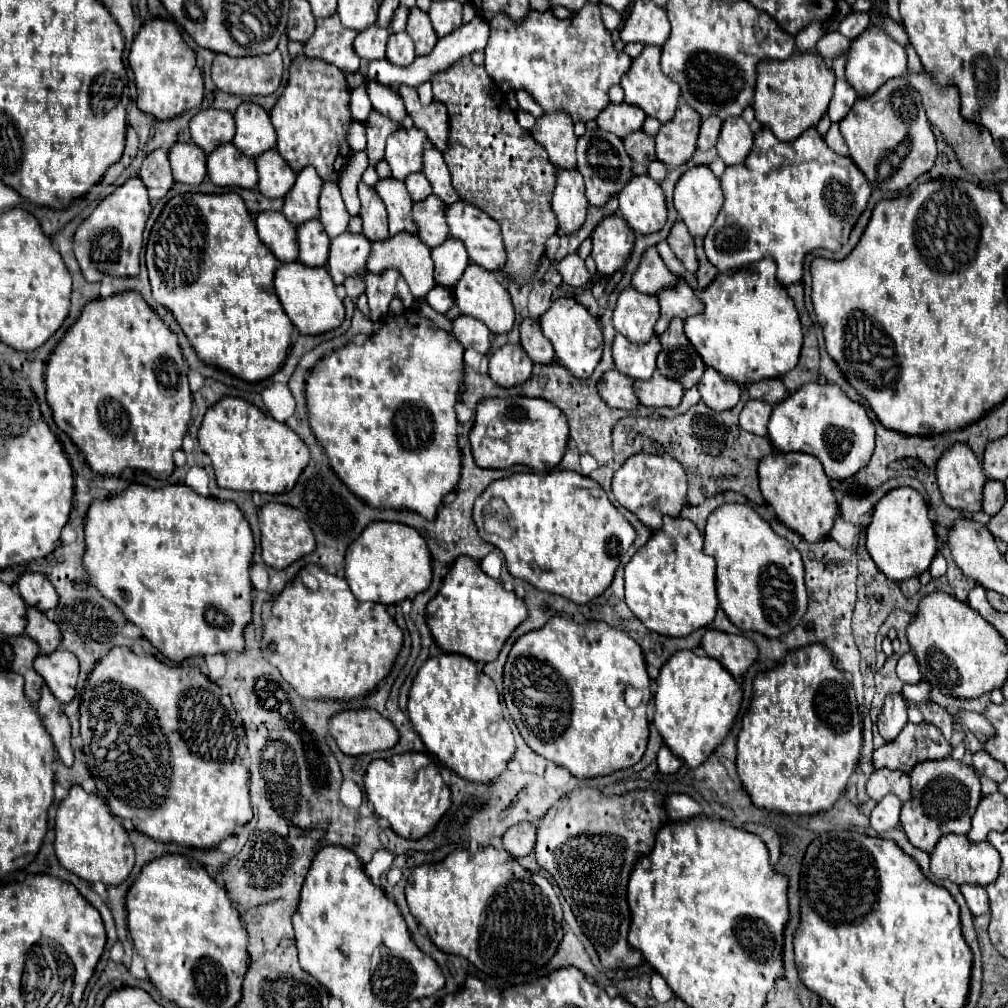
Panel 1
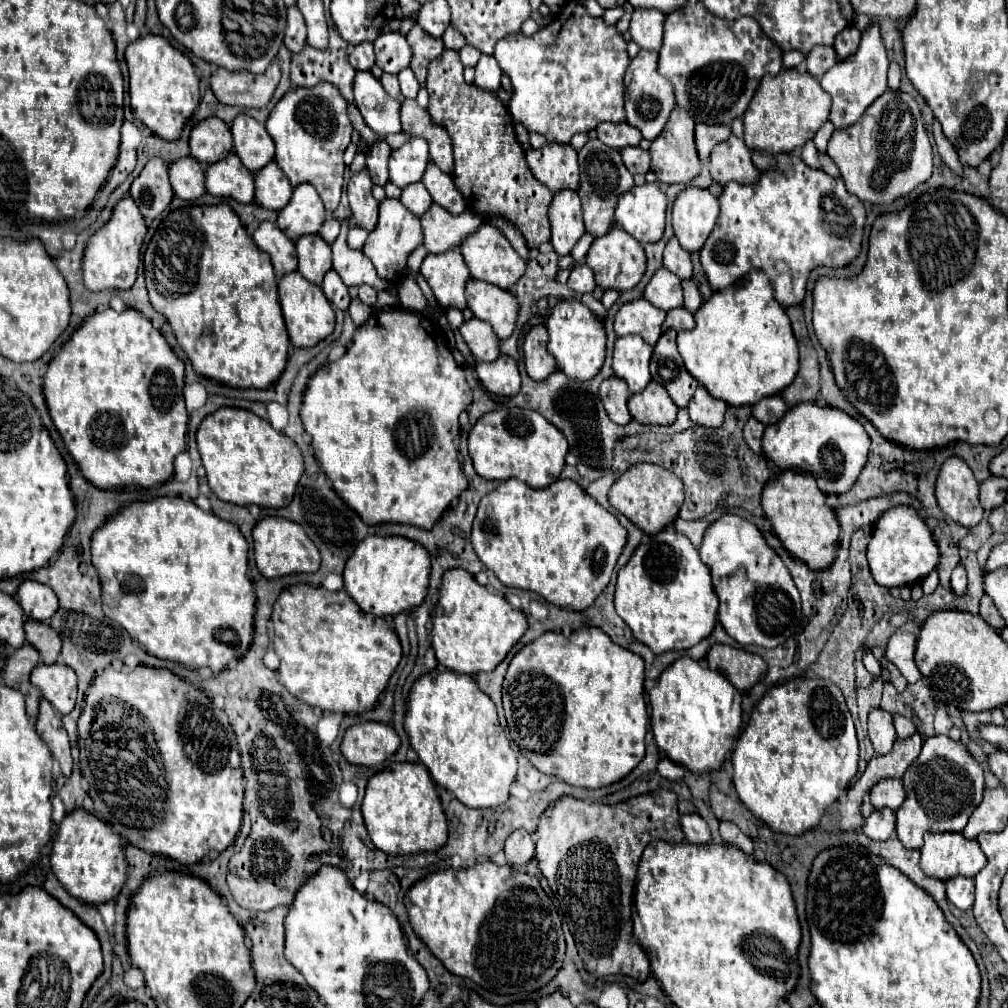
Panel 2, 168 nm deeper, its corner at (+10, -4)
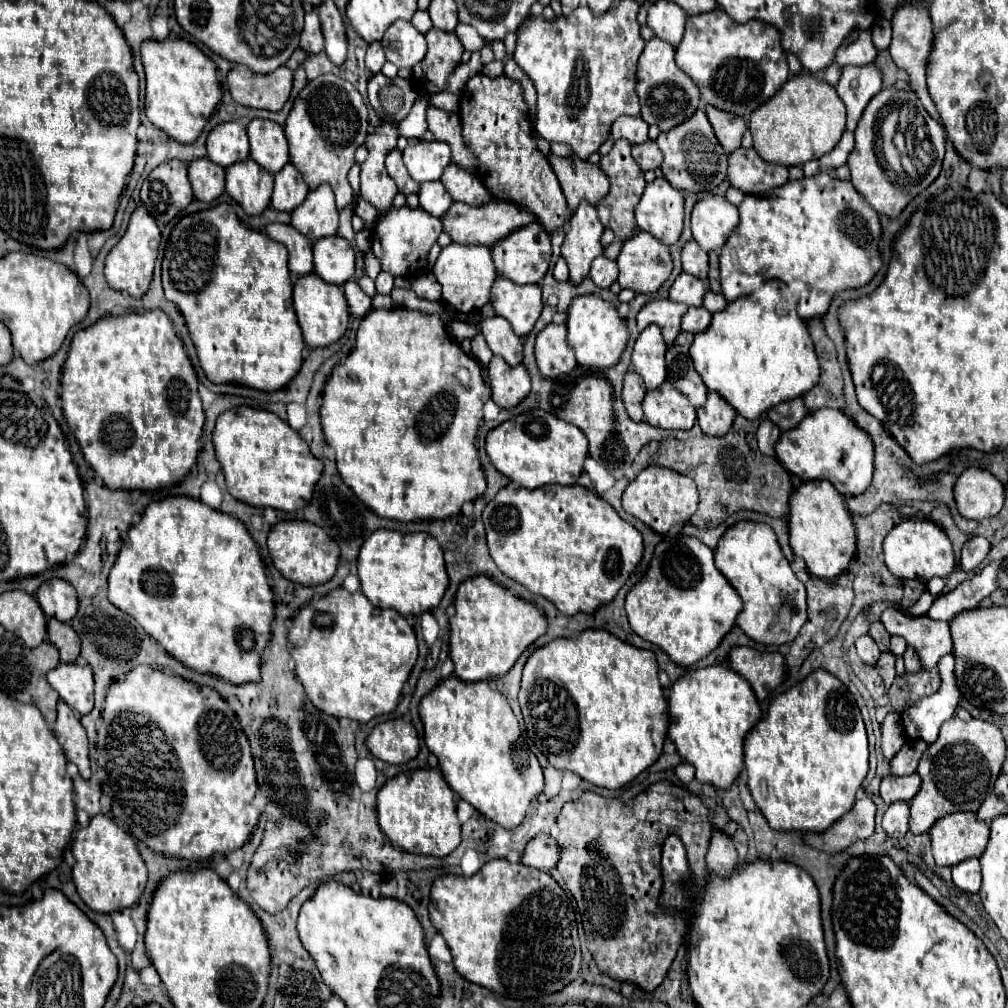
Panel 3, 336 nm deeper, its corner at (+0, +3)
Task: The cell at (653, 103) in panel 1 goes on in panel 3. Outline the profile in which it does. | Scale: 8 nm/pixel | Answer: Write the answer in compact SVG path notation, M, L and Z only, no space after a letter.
M658 37L650 39L640 55L638 61L638 85L636 85L642 113L640 117L648 125L658 125L660 131L670 131L690 119L696 109L700 107L700 89L694 85L694 81L678 69L674 63L674 47L668 45L666 41L660 41Z

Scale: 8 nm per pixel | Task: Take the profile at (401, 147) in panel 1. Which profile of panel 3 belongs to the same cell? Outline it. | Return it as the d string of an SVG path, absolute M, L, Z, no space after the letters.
M412 141L402 151L402 157L416 183L440 181L444 169L452 163L448 143L442 141Z

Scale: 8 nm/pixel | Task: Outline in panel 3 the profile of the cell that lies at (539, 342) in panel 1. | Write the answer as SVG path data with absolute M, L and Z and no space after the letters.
M550 323L536 339L536 361L544 377L560 377L576 367L576 357L566 339L566 325Z

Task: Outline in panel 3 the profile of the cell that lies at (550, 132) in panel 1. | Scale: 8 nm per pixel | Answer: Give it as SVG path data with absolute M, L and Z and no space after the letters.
M556 155L548 157L562 193L568 201L568 209L576 209L576 205L580 205L580 201L588 201L590 205L598 205L604 195L608 195L608 177L604 177L602 169L582 161L578 157L570 157L570 159L562 159Z

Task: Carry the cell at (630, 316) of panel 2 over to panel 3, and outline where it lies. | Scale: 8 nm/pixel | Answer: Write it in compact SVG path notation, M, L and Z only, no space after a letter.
M662 299L662 301L650 301L646 303L640 313L638 313L638 329L644 331L648 325L658 325L662 329L664 341L668 345L672 345L672 341L678 337L680 333L680 319L682 315L688 311L686 305L682 303L674 303L670 299Z

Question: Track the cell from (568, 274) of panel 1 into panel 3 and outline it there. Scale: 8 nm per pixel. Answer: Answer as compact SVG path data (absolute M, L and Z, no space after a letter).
M598 257L594 263L592 263L592 269L590 269L590 279L598 285L598 287L610 287L616 279L618 279L618 265L606 257Z

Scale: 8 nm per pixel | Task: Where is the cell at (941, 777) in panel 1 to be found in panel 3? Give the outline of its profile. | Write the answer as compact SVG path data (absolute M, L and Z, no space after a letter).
M958 717L946 721L940 729L938 741L928 745L918 765L922 787L910 801L910 831L926 833L934 825L934 821L956 811L974 813L990 795L1004 759L1006 741L996 725L982 719L972 719L964 723Z

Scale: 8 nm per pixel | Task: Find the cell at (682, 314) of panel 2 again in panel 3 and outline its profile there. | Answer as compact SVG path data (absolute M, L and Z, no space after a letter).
M690 307L688 313L682 317L682 329L688 333L702 333L708 329L710 321L710 311L706 311L704 307Z

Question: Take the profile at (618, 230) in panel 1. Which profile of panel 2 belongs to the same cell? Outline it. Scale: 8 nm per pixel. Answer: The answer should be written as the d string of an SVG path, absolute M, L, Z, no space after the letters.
M612 226L606 236L594 238L590 252L586 256L586 264L592 268L596 284L600 288L604 288L604 290L614 288L614 290L622 292L622 290L634 288L640 282L640 278L646 270L646 256L644 256L644 248L638 240L630 238L630 234L626 234L622 228Z

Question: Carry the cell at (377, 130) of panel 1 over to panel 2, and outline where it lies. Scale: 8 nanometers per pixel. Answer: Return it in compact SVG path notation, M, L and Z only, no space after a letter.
M386 140L370 144L364 156L366 156L366 170L372 182L384 186L388 182L388 156L390 156L390 146L386 144Z

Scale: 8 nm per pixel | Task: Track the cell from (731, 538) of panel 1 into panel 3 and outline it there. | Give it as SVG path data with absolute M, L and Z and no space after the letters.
M754 521L736 523L722 535L714 559L716 567L744 601L736 621L738 627L762 645L792 643L806 623L806 589L786 561L772 527Z

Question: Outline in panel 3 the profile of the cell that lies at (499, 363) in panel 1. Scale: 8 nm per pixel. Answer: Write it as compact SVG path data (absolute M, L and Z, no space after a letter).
M498 355L488 363L488 381L492 387L492 401L502 409L516 407L530 393L530 375L526 367L512 367Z

